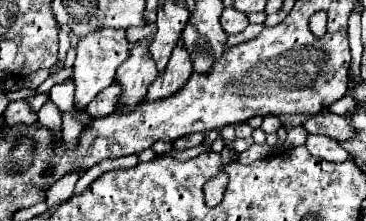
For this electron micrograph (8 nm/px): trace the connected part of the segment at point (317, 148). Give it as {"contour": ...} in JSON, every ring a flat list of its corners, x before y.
{"contour":[[308,136,306,148,312,156,330,160,330,162,344,162,346,158,350,158,350,154,336,140,328,136]]}

